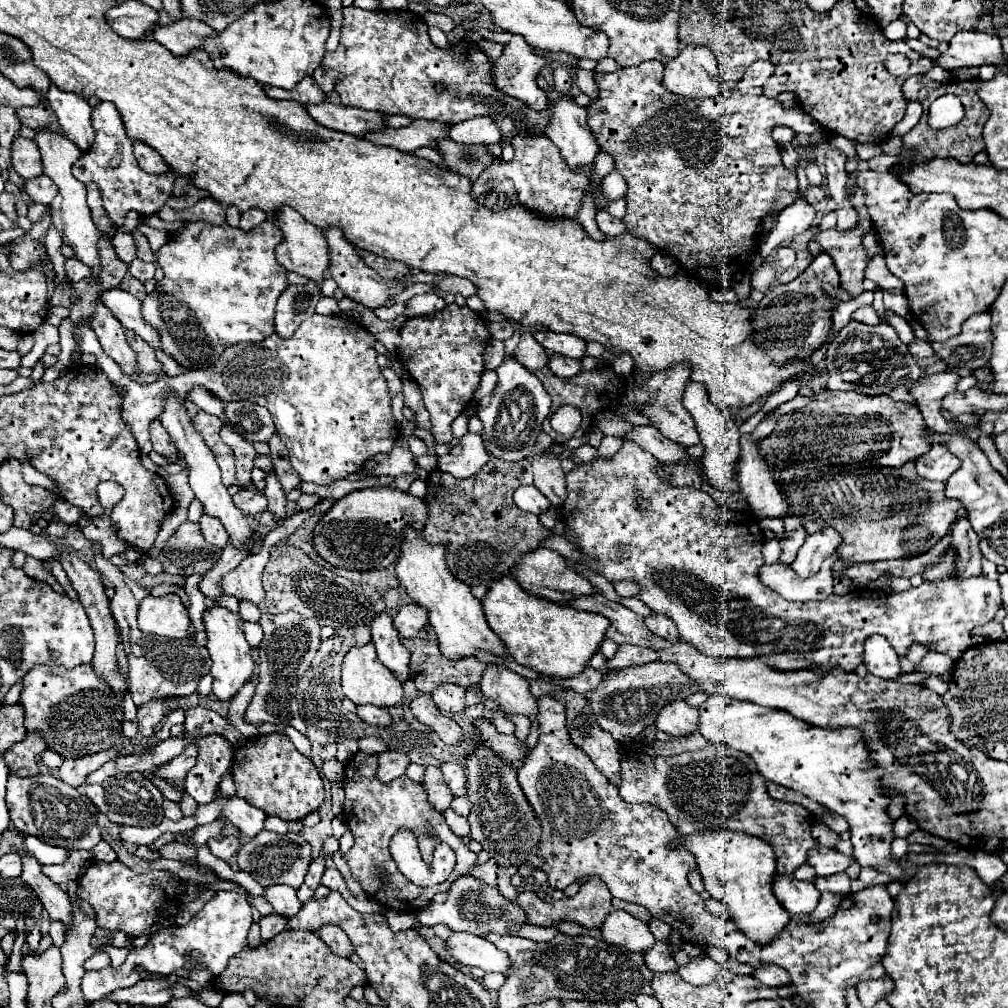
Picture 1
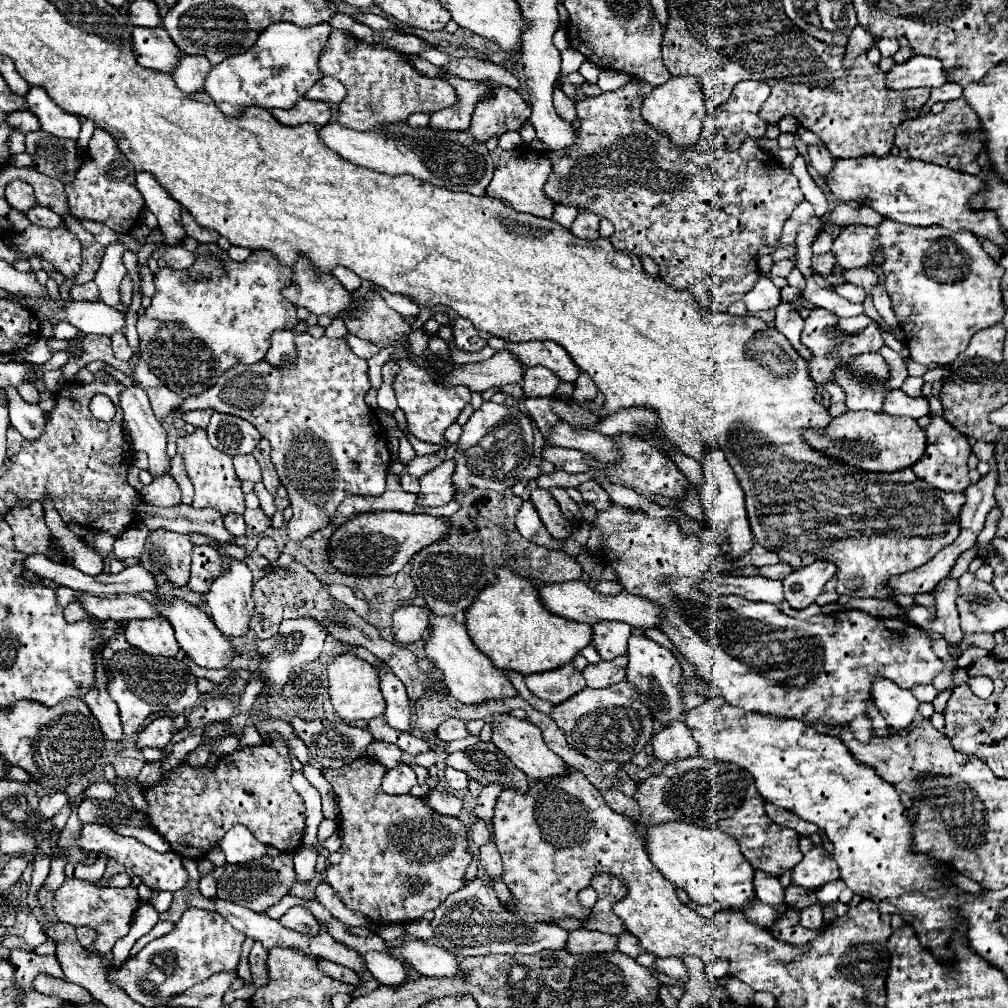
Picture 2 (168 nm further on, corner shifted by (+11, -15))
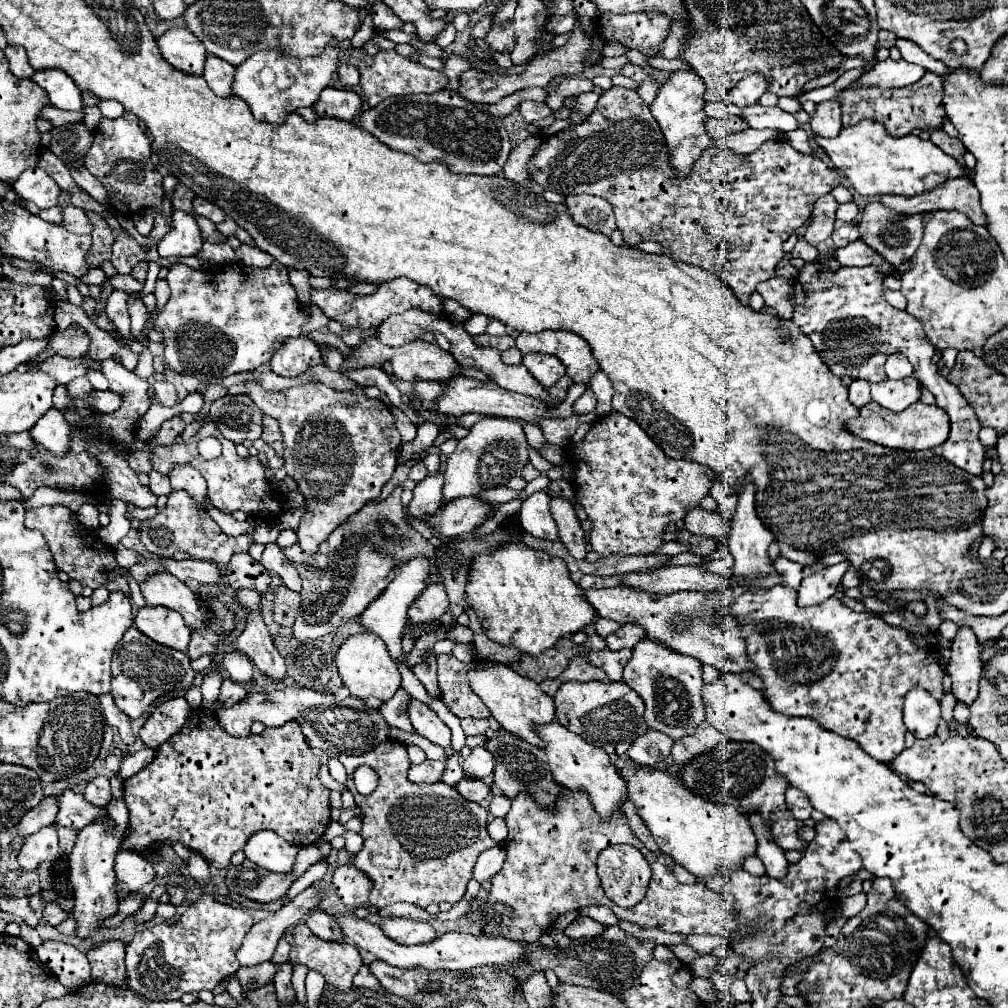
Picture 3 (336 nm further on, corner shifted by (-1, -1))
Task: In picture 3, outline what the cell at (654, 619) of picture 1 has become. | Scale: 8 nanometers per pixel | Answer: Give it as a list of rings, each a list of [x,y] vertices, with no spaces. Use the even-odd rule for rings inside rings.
[[[644,637],[638,641],[632,659],[624,667],[624,681],[644,699],[644,719],[650,729],[662,731],[670,739],[680,739],[690,735],[704,721],[702,663],[694,657],[686,657]]]

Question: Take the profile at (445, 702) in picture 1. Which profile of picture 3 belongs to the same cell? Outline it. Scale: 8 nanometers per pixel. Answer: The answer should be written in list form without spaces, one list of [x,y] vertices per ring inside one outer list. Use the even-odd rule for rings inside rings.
[[[464,717],[460,719],[462,729],[466,735],[482,735],[488,731],[488,719],[472,719],[472,717]]]

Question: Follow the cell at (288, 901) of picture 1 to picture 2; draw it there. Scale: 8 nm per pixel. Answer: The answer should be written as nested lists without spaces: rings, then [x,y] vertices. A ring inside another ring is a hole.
[[[292,907],[292,909],[288,909],[288,913],[280,919],[280,923],[284,927],[288,927],[292,931],[298,931],[298,933],[304,933],[304,935],[318,935],[318,931],[320,931],[318,921],[304,907]]]

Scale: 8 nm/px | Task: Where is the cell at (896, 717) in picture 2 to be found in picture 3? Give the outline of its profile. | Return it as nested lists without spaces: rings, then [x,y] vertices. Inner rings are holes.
[[[912,689],[904,695],[904,723],[916,737],[930,737],[936,733],[940,721],[940,703],[930,697],[926,689]]]

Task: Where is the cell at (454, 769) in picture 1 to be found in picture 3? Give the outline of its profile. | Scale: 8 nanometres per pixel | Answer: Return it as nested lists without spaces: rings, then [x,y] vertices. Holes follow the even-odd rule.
[[[474,747],[472,753],[462,763],[464,773],[474,779],[486,779],[494,771],[494,759],[484,747]]]

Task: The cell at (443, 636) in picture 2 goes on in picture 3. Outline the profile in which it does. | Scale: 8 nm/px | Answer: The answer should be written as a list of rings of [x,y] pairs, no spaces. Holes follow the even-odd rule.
[[[492,659],[478,661],[476,667],[468,671],[468,681],[472,685],[472,691],[484,701],[484,705],[490,709],[492,717],[500,723],[502,729],[528,741],[530,745],[542,747],[542,739],[536,737],[532,727],[538,723],[554,721],[554,701],[540,689],[536,681],[520,677],[510,665],[494,663]]]

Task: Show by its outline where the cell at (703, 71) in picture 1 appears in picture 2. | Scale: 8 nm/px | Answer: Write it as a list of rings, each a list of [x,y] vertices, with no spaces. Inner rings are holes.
[[[670,77],[664,85],[654,87],[654,91],[642,101],[640,109],[644,121],[648,121],[656,131],[664,133],[674,145],[690,149],[696,145],[702,121],[706,117],[704,97],[700,95],[700,85],[692,77]]]

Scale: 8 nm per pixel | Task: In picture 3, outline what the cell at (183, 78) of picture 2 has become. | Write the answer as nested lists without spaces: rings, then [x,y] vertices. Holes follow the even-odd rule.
[[[210,55],[208,61],[206,61],[206,65],[204,65],[202,77],[206,79],[208,87],[210,87],[216,95],[226,97],[226,95],[232,93],[230,83],[232,83],[232,79],[234,79],[234,65],[228,65],[228,61]]]

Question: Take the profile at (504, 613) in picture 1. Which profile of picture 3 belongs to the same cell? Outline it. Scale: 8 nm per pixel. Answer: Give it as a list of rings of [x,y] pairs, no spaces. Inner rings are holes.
[[[522,543],[506,545],[494,553],[476,555],[466,595],[488,639],[506,647],[516,647],[520,653],[528,653],[528,655],[542,653],[544,649],[556,645],[556,641],[560,641],[562,637],[570,637],[582,631],[584,627],[592,625],[596,619],[596,611],[584,599],[582,589],[570,579],[570,571],[566,569],[566,563],[544,551],[532,551]]]

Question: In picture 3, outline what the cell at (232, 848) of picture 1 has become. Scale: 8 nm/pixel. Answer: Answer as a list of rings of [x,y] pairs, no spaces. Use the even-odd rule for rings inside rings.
[[[214,891],[200,895],[174,923],[160,923],[138,933],[126,947],[128,987],[150,1001],[180,999],[184,993],[212,989],[240,965],[236,951],[254,919],[240,907],[214,899]]]

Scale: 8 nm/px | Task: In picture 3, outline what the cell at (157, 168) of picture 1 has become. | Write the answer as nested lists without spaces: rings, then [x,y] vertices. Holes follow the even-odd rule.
[[[174,211],[170,231],[158,243],[158,253],[160,257],[196,255],[202,243],[204,241],[200,237],[200,227],[196,223],[196,217],[184,211]]]

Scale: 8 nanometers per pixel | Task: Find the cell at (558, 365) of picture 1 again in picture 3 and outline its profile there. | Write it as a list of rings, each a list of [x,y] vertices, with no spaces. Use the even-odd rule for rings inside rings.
[[[528,353],[524,355],[522,363],[530,371],[530,375],[540,385],[544,385],[544,389],[550,389],[552,385],[556,385],[556,381],[566,373],[564,365],[556,357],[546,353]]]

